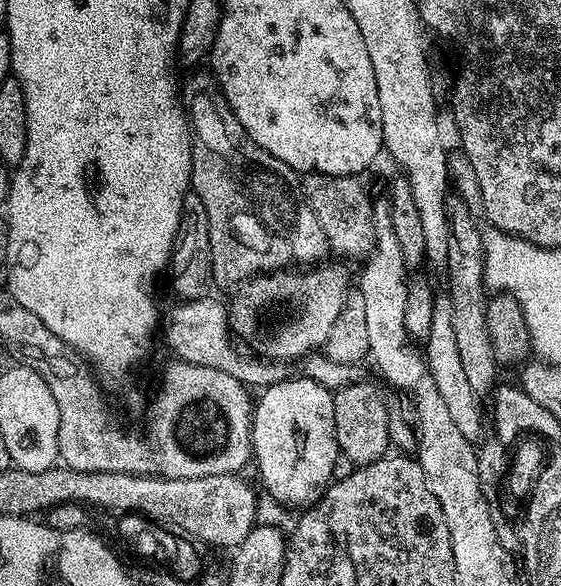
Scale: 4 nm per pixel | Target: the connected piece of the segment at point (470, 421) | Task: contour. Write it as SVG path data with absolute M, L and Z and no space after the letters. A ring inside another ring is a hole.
M447 297L436 300L436 307L433 313L433 329L429 329L429 337L425 341L425 358L427 367L431 371L433 383L441 392L441 397L445 401L449 414L453 422L457 425L457 430L463 434L465 441L473 445L484 442L483 436L483 415L485 419L485 407L479 404L480 392L469 385L469 380L461 366L460 354L457 351L456 334L453 333L452 312L450 301Z

